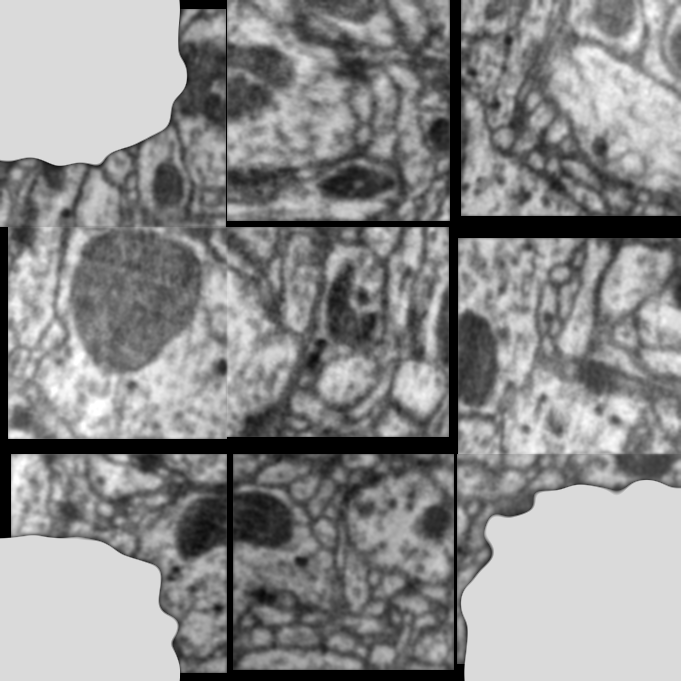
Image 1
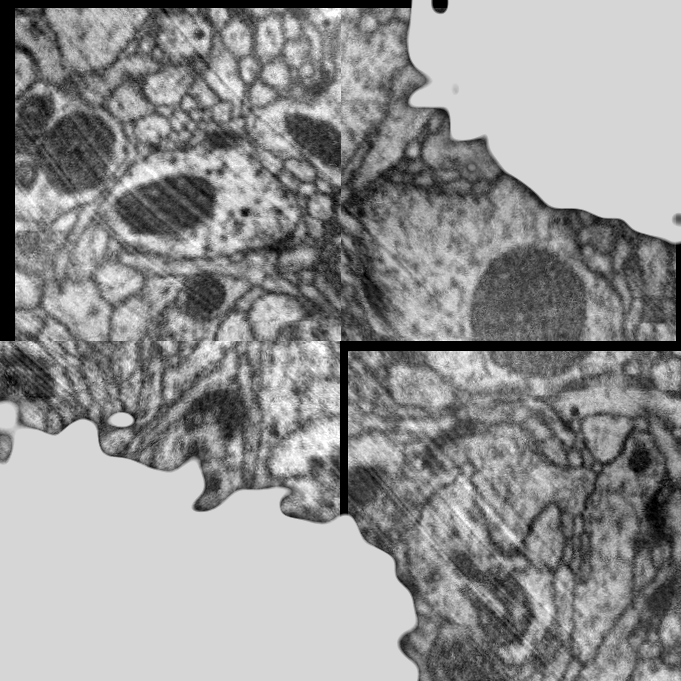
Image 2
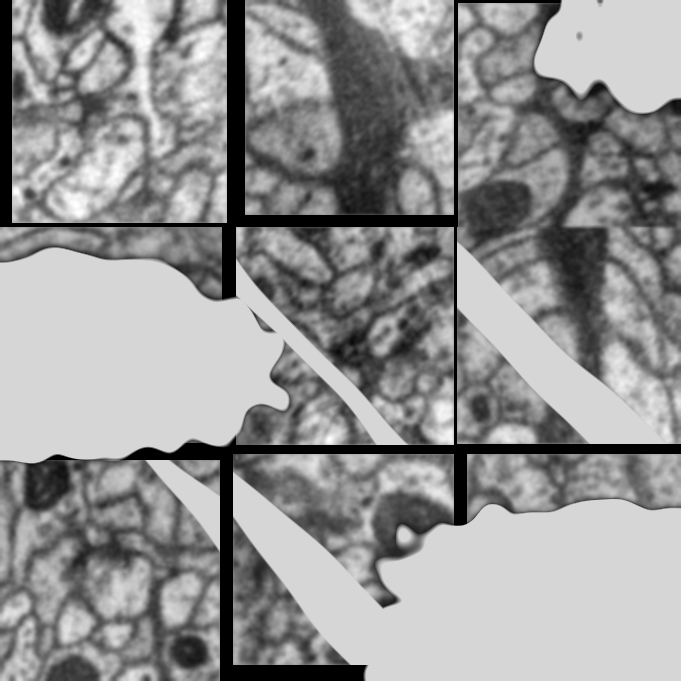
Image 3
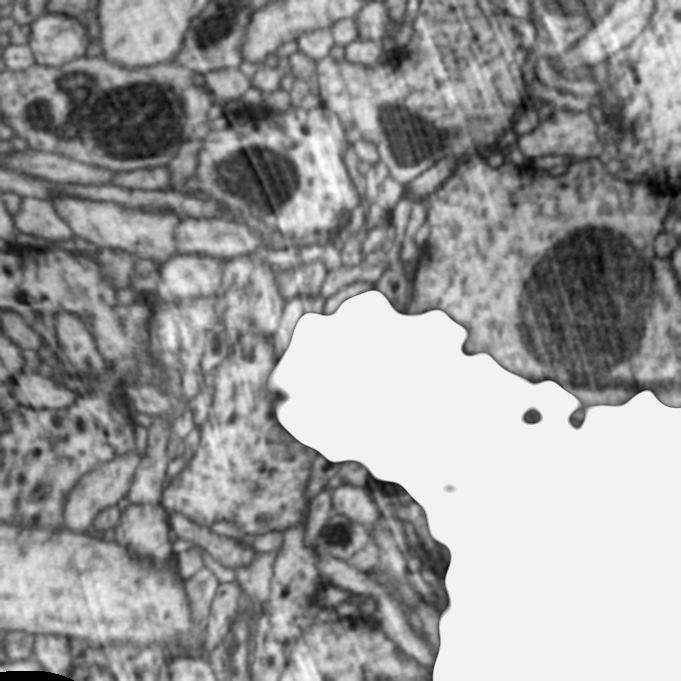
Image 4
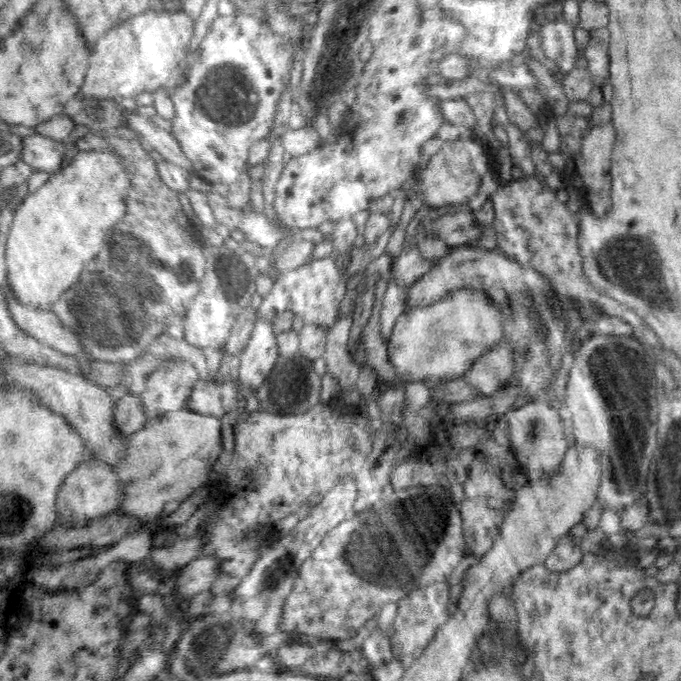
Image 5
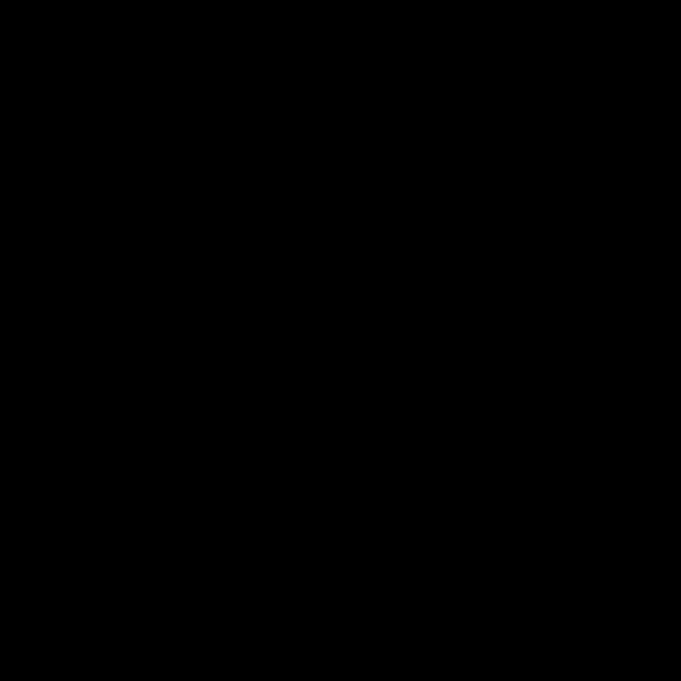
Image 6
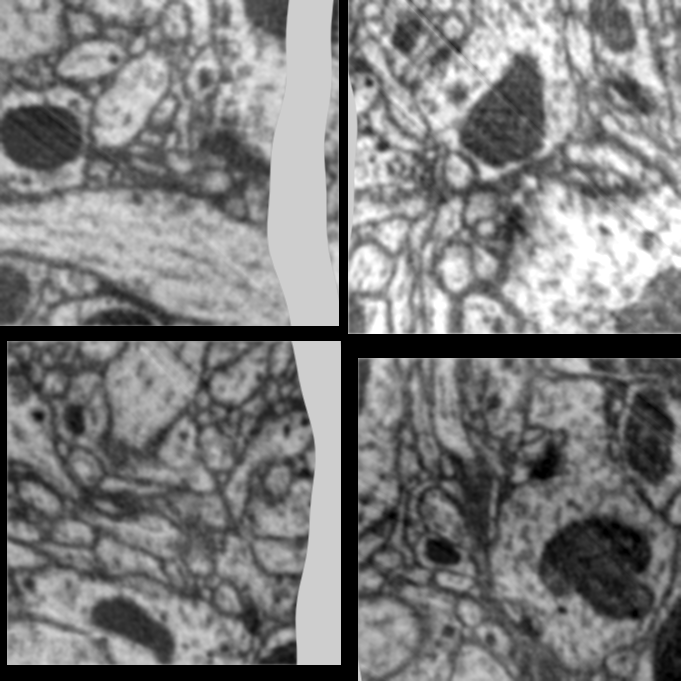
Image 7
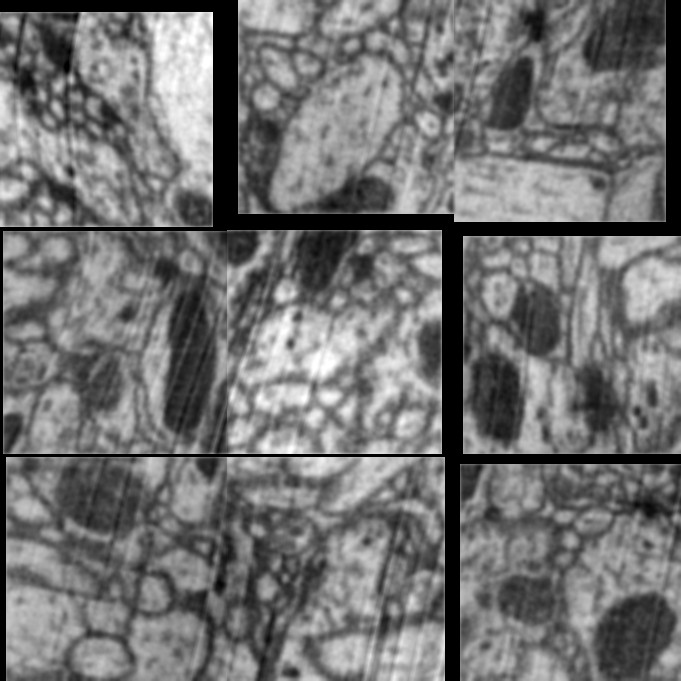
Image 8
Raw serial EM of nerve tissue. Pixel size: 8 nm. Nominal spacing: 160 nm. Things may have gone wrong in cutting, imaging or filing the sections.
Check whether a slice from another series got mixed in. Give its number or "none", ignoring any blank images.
3

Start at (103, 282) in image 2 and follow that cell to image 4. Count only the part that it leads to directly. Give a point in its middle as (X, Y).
(221, 238)

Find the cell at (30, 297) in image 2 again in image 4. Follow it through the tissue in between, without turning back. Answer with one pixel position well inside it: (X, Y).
(38, 219)

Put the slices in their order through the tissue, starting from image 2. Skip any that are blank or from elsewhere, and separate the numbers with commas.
2, 4, 1, 7, 8, 5

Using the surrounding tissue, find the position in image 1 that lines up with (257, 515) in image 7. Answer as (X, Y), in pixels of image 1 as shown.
(445, 531)

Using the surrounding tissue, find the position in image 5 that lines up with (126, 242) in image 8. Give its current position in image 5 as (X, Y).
(544, 297)

